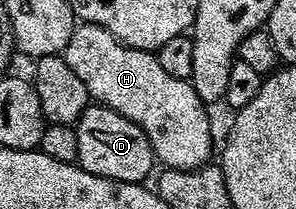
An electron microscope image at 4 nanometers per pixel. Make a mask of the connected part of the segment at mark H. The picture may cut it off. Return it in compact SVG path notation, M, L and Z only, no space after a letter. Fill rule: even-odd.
M89 22L77 25L72 31L66 48L62 51L66 64L78 75L78 80L86 84L86 92L93 103L108 106L114 112L126 116L146 132L152 145L155 161L169 170L197 170L199 166L209 165L212 154L212 122L208 119L209 107L198 96L191 81L187 78L170 76L158 64L155 53L135 50L124 46L106 28Z

